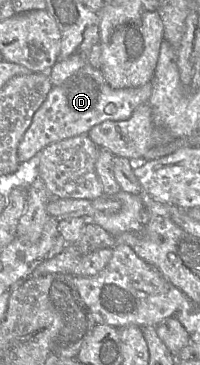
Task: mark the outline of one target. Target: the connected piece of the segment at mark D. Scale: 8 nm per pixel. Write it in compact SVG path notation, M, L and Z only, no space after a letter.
M85 64L63 84L49 91L18 145L19 162L30 160L54 142L87 135L92 127L104 121L128 120L137 107L148 103L151 94L152 82L137 88L115 89L107 83L100 68Z

